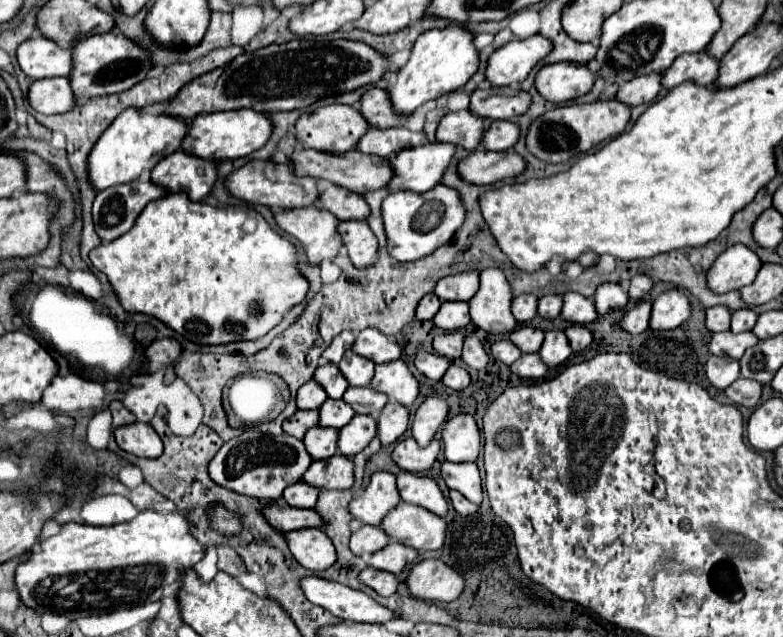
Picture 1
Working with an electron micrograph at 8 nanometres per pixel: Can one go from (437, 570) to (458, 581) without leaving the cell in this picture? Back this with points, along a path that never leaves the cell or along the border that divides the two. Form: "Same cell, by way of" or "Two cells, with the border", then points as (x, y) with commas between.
Same cell, by way of (448, 576)

